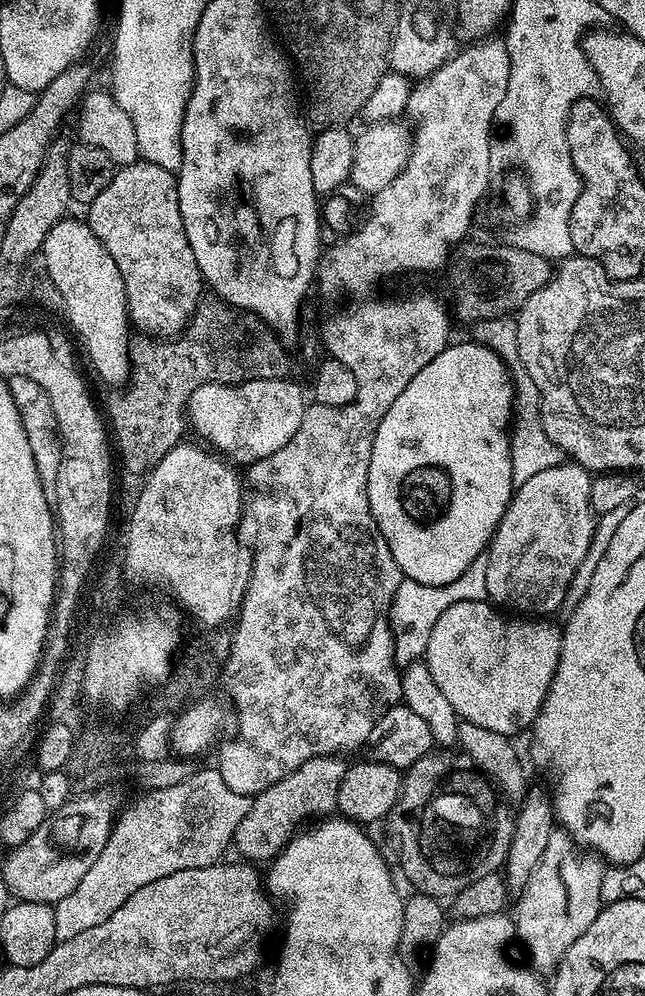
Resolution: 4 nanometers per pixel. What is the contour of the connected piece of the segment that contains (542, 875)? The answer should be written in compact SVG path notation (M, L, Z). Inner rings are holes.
M552 831L542 858L538 858L538 866L534 866L534 874L530 874L530 882L515 897L515 939L528 951L531 967L537 973L555 973L566 950L590 930L590 922L598 918L605 899L602 894L605 871L605 861L597 853L580 847L568 832Z

